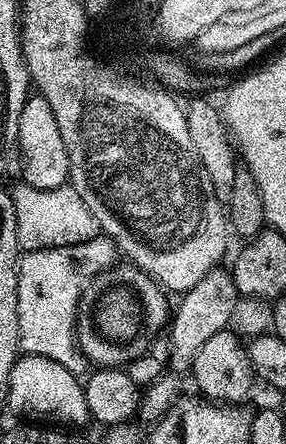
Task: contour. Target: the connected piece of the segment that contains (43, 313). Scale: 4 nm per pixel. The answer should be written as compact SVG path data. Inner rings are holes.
M96 235L84 243L76 243L68 247L48 247L36 251L25 251L18 258L18 290L16 291L16 315L18 316L18 347L23 354L44 355L64 367L68 371L81 374L88 362L78 348L76 326L78 323L78 303L82 300L83 286L78 286L86 277L86 265L102 265L110 267L119 260L118 246L112 238Z

